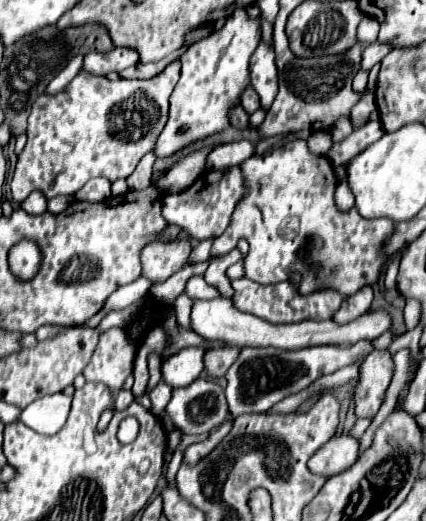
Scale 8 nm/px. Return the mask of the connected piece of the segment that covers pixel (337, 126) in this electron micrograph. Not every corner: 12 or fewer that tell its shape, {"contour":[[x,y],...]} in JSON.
{"contour":[[341,117],[332,127],[334,143],[353,132],[349,117]]}

